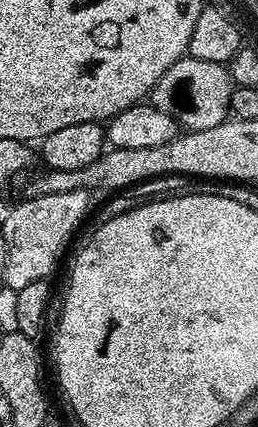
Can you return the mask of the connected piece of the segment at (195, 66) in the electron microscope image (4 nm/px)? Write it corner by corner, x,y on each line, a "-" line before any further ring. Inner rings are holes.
183,57
176,61
176,65
172,65
168,69
168,73
164,73
164,77
160,77
160,81
156,81
156,85
148,96
148,102
150,106
160,109
160,113
168,113
168,117
176,120
179,128
186,131
216,129
216,125
227,122
235,86
236,84
230,75
230,69
227,64

